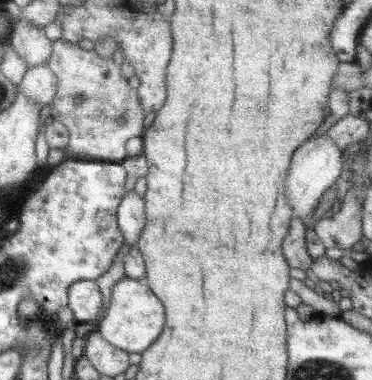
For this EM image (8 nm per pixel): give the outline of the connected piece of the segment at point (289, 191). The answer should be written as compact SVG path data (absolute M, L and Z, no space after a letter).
M325 134L310 136L303 141L293 153L285 177L285 201L292 207L292 212L304 225L310 225L310 217L314 207L328 188L335 184L342 167L341 151L331 139L325 139Z

